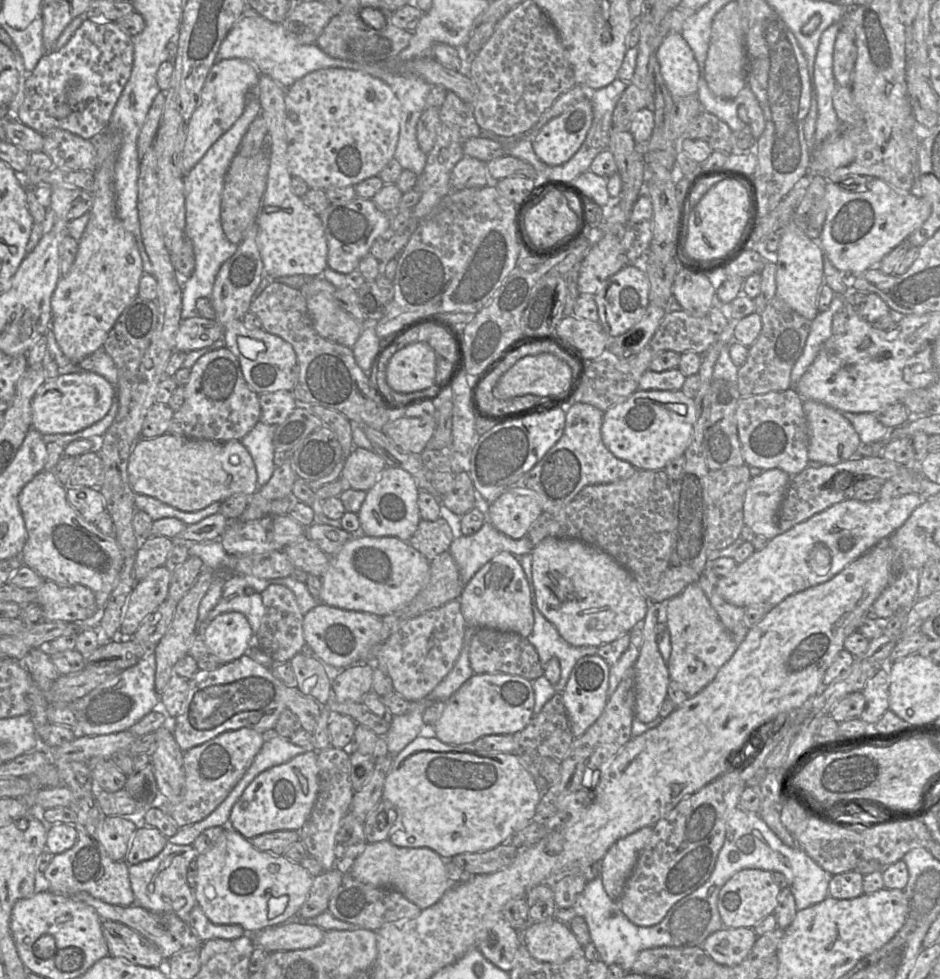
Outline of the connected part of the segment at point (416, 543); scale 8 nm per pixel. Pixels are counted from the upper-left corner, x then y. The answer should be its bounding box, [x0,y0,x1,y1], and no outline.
[408,520,454,562]

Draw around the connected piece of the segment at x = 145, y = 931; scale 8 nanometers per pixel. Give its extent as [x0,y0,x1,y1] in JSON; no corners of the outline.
[70,891,204,960]

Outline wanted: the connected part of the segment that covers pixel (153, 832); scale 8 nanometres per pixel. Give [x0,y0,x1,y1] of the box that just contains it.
[125,825,166,865]

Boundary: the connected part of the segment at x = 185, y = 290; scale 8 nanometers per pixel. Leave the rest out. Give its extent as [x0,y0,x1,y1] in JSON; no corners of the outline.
[182,97,261,319]

